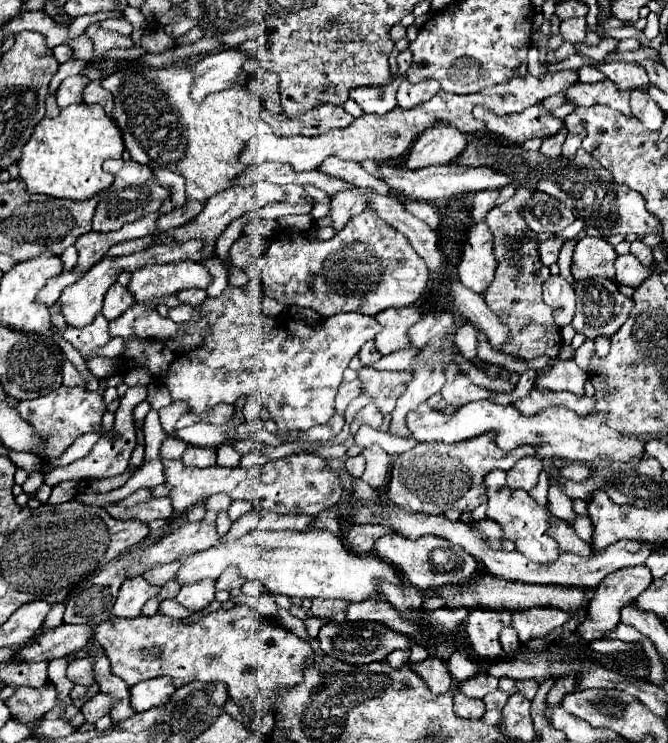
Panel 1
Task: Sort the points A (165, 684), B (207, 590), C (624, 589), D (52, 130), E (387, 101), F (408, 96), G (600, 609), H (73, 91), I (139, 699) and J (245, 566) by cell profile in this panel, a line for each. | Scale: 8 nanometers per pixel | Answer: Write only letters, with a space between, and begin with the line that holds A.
A I
B
C G
D
E
F
H
J

